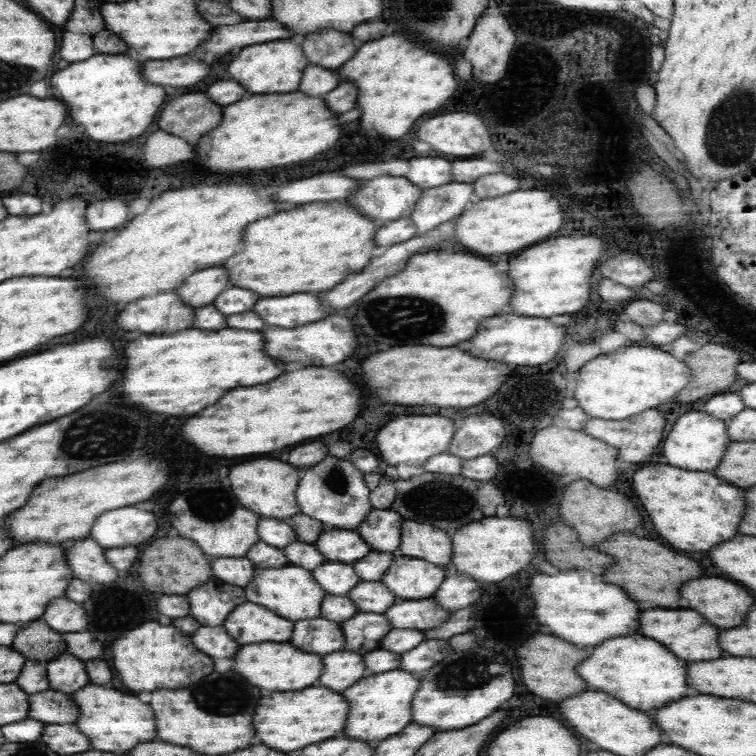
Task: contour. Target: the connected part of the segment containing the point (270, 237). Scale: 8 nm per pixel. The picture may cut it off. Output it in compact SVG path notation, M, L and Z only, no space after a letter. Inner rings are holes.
M316 202L296 206L248 226L244 250L224 262L224 270L232 274L232 286L248 286L248 290L256 290L260 296L324 292L348 274L368 266L374 232L374 222L348 204Z

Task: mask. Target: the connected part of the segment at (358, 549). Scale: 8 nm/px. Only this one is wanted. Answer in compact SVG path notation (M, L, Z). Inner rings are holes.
M326 527L318 535L315 544L318 552L325 556L326 561L354 564L368 555L373 547L358 530L344 530Z

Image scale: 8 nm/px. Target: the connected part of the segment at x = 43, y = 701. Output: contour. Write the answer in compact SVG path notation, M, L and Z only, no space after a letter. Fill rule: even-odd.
M45 690L40 694L32 694L32 720L40 720L46 724L66 724L76 720L76 706L68 698L68 694Z

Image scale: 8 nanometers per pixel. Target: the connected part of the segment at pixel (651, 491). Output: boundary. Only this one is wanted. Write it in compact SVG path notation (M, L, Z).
M648 464L634 472L632 488L654 530L676 550L700 552L726 542L736 536L736 526L744 516L744 490L708 472Z

